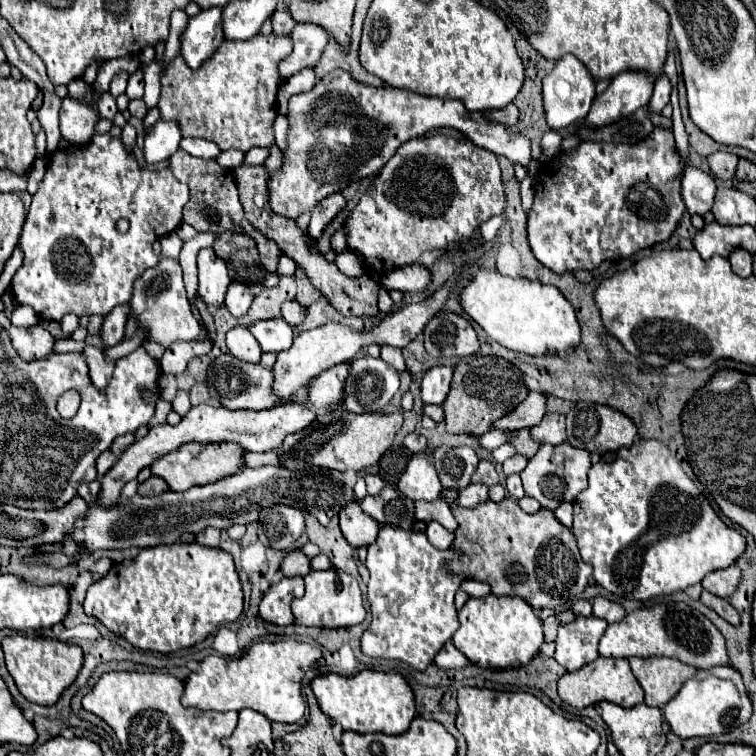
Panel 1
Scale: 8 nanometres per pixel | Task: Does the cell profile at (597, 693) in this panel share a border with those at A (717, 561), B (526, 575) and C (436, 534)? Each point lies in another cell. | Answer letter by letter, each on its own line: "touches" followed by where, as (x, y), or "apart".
A: apart
B: apart
C: apart

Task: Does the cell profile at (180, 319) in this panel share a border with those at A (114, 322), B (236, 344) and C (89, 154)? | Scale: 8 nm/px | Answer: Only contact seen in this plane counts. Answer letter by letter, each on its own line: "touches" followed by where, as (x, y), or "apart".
A: touches (127, 311)
B: apart
C: touches (138, 277)

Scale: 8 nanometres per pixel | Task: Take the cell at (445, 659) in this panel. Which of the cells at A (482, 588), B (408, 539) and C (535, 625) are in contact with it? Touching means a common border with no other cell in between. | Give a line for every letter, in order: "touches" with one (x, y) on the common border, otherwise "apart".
A: apart
B: touches (439, 650)
C: touches (459, 651)

